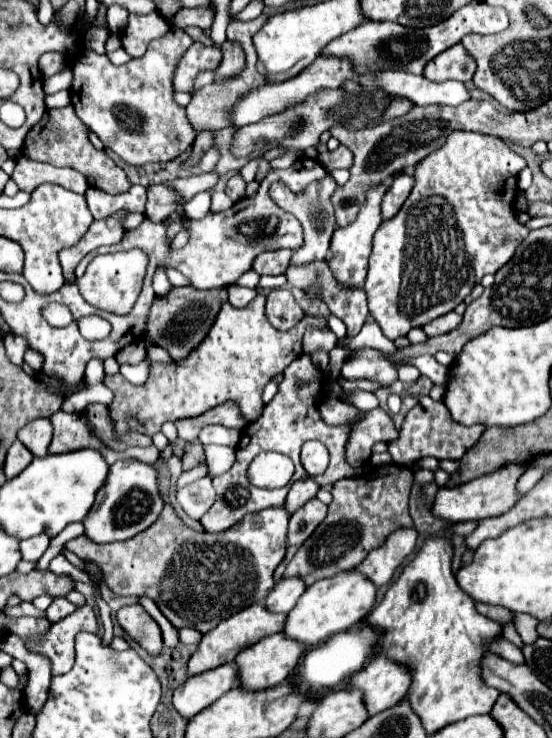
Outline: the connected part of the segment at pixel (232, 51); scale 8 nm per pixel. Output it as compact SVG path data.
M224 43L224 61L216 69L216 81L232 77L244 69L244 51L238 43Z

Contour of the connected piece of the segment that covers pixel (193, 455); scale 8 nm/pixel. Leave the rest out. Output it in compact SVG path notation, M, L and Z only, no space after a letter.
M192 443L186 445L186 453L182 457L182 469L184 471L192 471L198 465L206 463L206 455L204 455L204 447L200 443Z

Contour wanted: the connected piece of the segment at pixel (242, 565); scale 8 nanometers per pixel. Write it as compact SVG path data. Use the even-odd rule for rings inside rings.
M166 505L164 511L160 513L158 521L132 539L96 545L92 541L88 541L85 535L81 535L64 543L64 549L100 565L108 587L116 595L150 597L174 627L178 627L178 629L194 627L196 631L206 633L206 631L214 629L220 621L236 615L238 611L242 611L258 601L264 603L264 597L276 585L272 581L272 573L286 555L288 519L290 519L290 515L280 505L280 507L262 509L260 513L248 515L248 517L244 517L244 521L238 521L232 529L228 529L224 533L196 533L196 531L188 529L186 525L182 525L182 521L176 517L174 509L170 505Z

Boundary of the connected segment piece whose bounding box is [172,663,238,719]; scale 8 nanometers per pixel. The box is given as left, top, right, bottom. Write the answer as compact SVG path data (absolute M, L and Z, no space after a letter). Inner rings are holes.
M234 663L220 665L212 671L204 671L196 677L190 677L184 685L174 689L174 709L184 717L190 719L192 715L206 709L210 703L220 699L232 687L238 685L238 671Z

